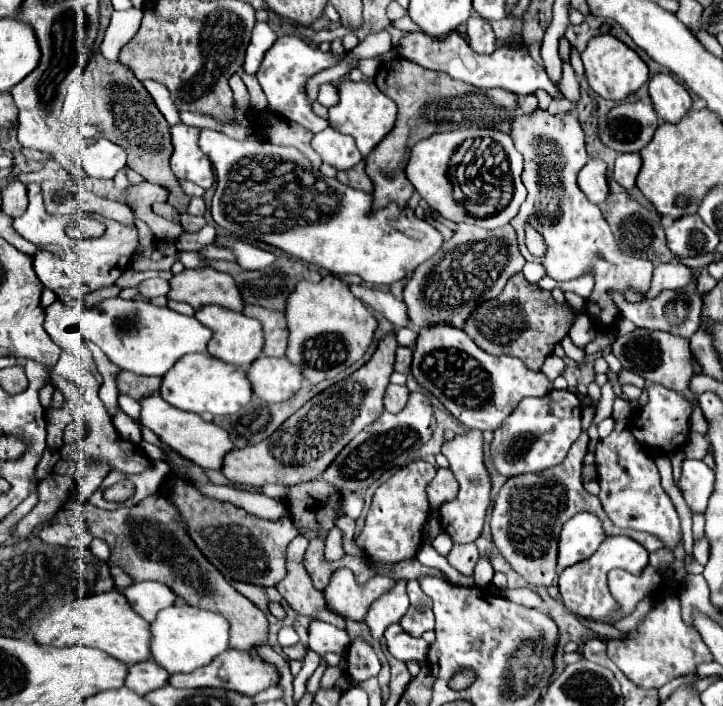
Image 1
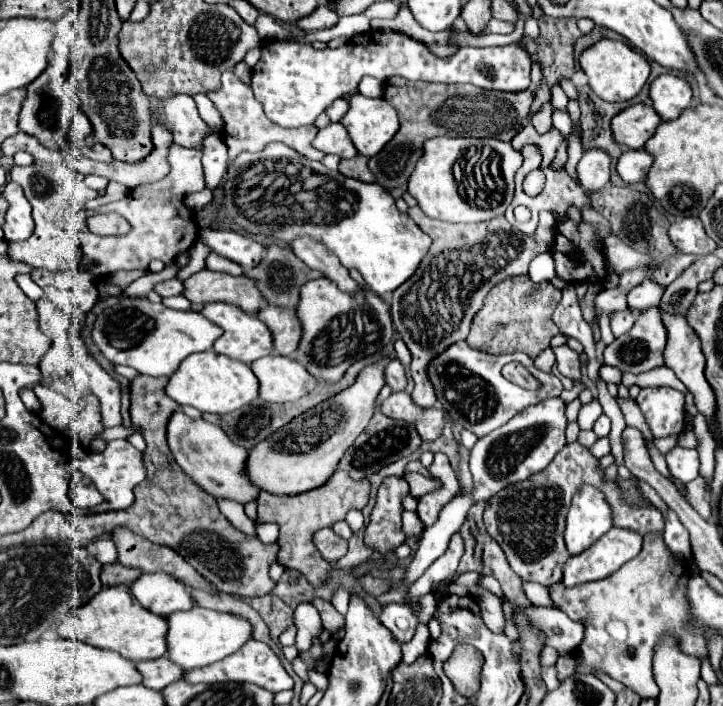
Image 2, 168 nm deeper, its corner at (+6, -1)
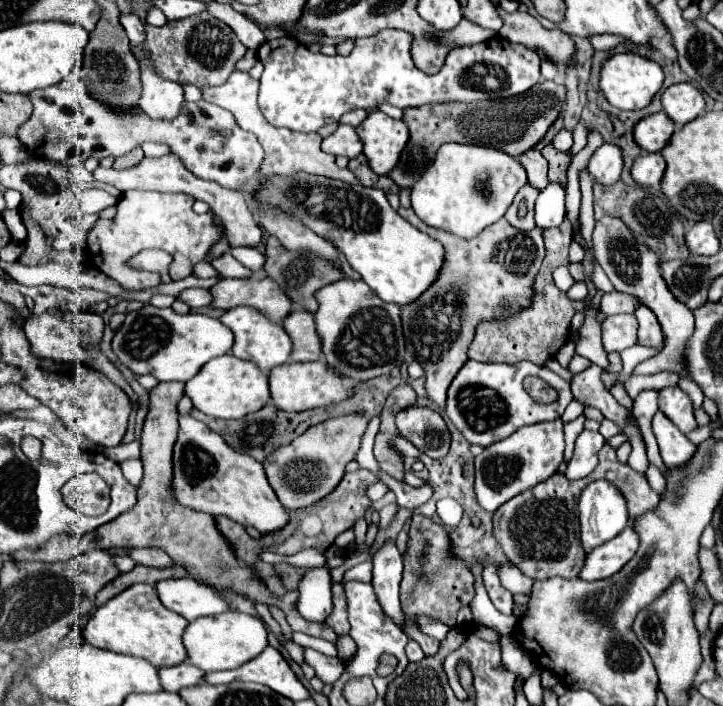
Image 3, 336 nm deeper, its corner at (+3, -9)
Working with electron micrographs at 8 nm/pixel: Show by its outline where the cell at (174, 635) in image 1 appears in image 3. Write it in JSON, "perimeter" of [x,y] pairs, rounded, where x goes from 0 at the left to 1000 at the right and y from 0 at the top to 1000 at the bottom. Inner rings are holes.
{"perimeter":[[[315,864],[263,881],[254,895],[254,915],[260,921],[260,938],[279,946],[282,952],[324,949],[354,932],[371,915],[371,895],[362,878],[357,878],[354,873]]]}

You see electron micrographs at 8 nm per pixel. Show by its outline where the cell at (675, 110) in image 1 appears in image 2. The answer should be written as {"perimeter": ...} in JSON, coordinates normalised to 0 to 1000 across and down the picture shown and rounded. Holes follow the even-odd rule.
{"perimeter":[[[911,105],[898,122],[898,139],[914,170],[934,170],[956,147],[953,116],[934,105]]]}

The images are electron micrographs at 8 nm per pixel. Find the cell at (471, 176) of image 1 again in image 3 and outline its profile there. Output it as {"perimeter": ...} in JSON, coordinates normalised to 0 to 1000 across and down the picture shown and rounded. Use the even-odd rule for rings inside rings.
{"perimeter":[[[614,204],[598,235],[570,266],[570,295],[575,306],[598,323],[620,326],[636,337],[656,337],[672,320],[689,314],[728,261],[719,229],[686,210]]]}

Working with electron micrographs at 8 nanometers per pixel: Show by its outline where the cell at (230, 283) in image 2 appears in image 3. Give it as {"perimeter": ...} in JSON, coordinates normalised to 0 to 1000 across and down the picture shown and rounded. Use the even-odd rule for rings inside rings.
{"perimeter":[[[310,394],[293,405],[293,419],[296,436],[318,439],[326,433],[349,433],[385,459],[404,442],[404,425],[393,419],[376,394]]]}

